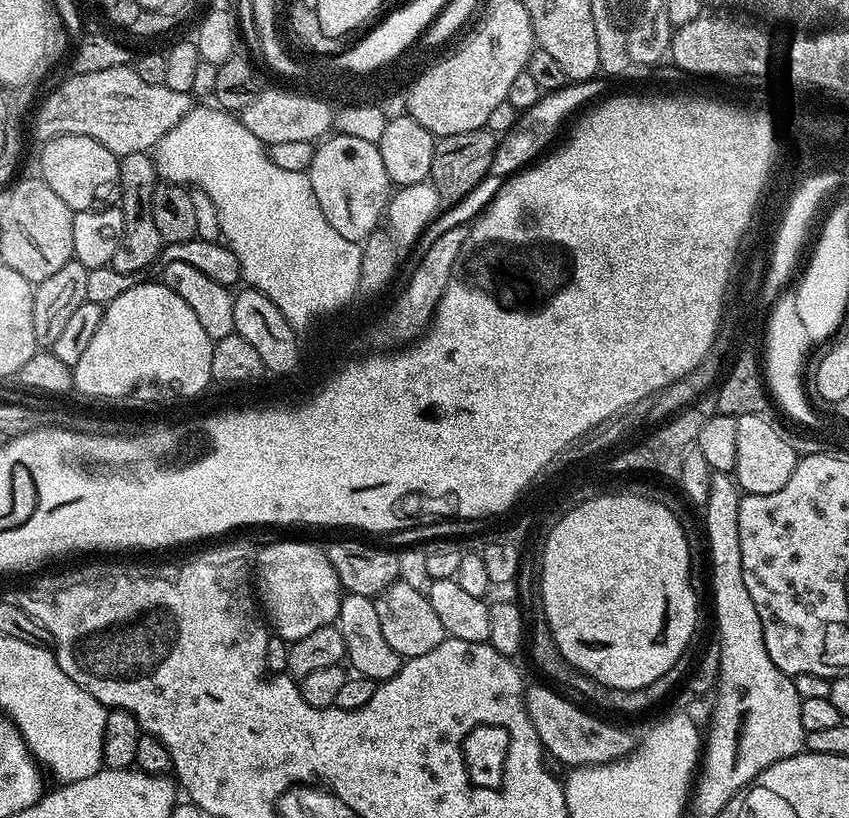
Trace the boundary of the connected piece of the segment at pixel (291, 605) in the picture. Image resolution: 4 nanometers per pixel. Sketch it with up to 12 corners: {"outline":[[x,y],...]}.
{"outline":[[266,545],[254,584],[289,642],[332,624],[340,579],[327,551]]}

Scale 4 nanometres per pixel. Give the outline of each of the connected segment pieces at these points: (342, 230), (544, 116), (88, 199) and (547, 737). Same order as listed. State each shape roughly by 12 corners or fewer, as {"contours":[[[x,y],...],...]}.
{"contours":[[[329,135],[307,173],[326,222],[362,242],[394,186],[379,144]],[[593,78],[541,95],[499,137],[491,175],[511,178],[601,95]],[[85,136],[43,141],[39,179],[73,212],[119,201],[120,161]],[[527,685],[540,744],[567,766],[632,751],[626,729],[591,716],[555,687]]]}

